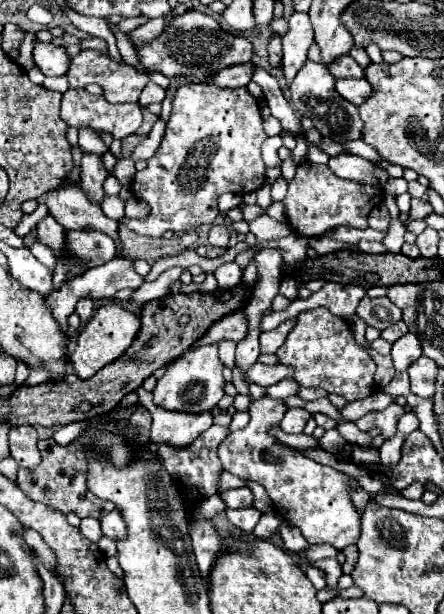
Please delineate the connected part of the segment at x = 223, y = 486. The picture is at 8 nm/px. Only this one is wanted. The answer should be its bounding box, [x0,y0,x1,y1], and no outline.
[218,473,244,495]

